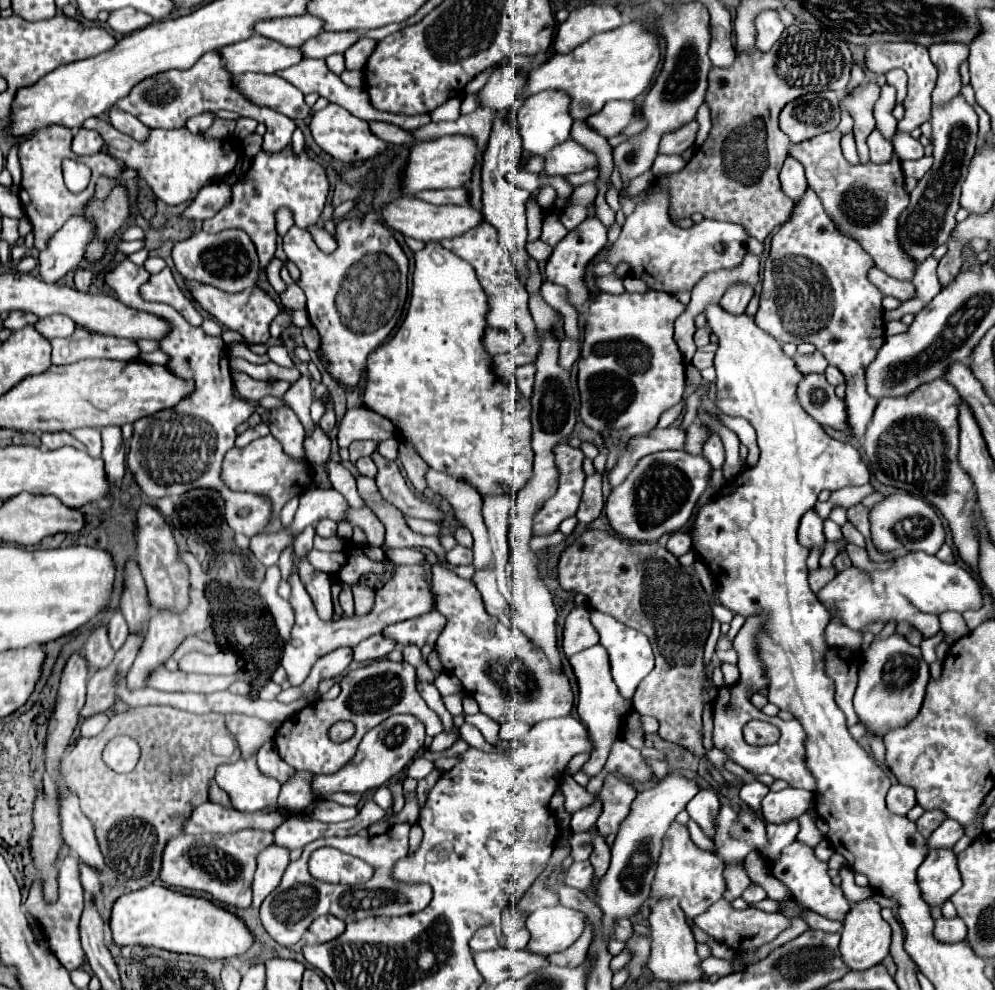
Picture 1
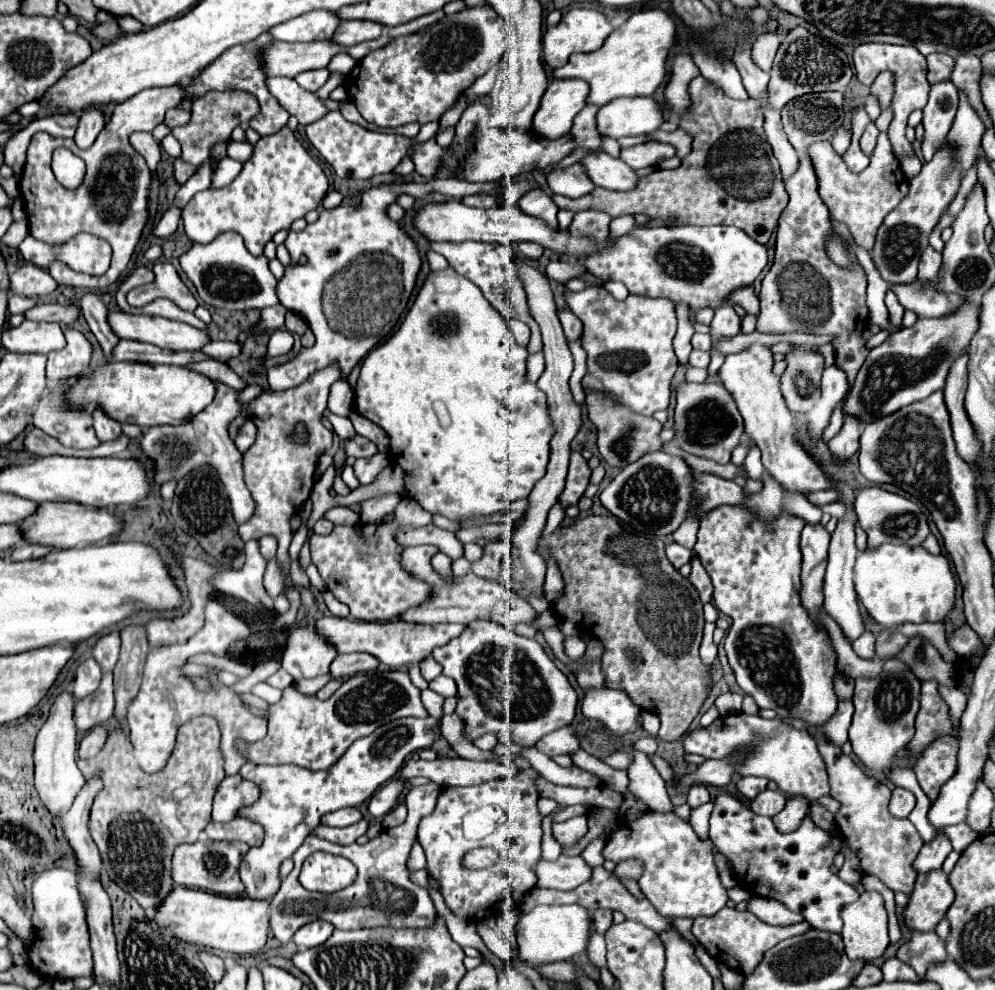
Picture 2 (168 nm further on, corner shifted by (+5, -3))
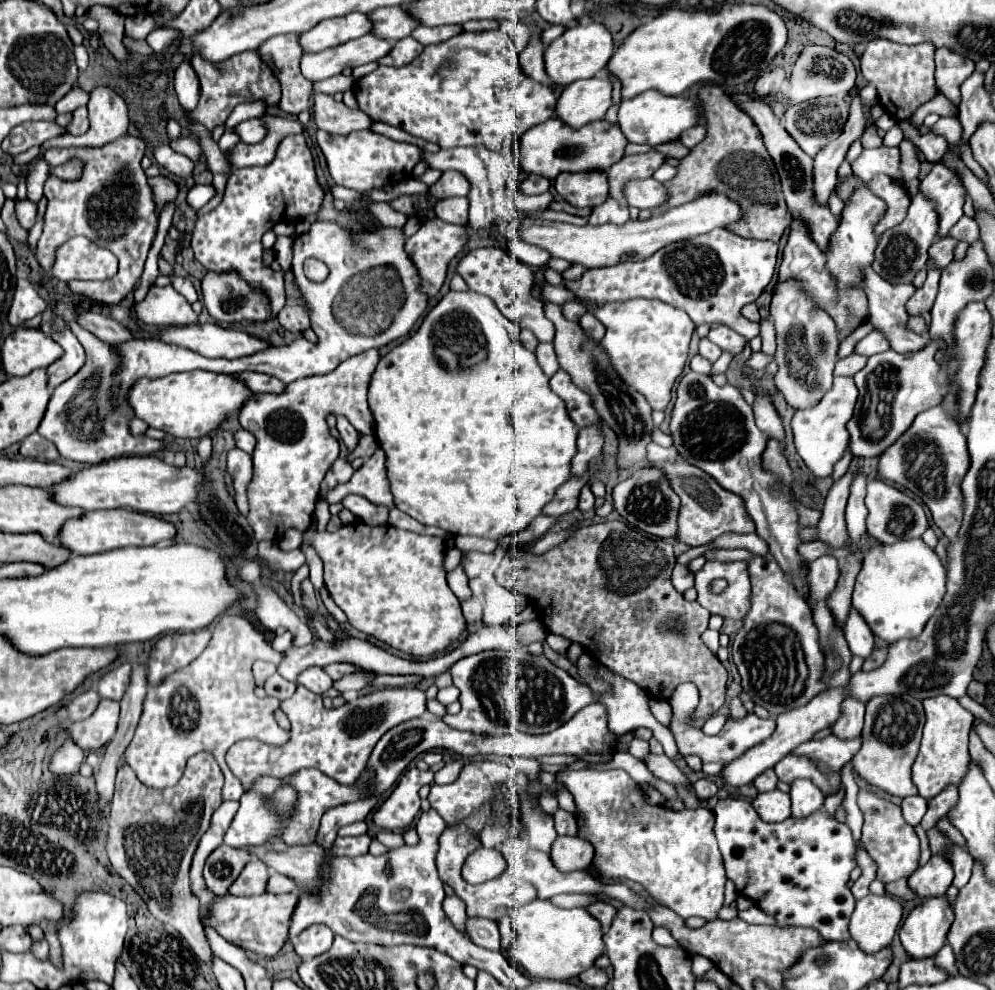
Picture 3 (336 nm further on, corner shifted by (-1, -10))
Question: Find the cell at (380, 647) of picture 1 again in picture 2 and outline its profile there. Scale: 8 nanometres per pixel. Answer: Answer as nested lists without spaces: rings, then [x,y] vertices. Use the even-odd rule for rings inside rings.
[[[349,653],[349,655],[337,655],[331,663],[331,675],[333,677],[353,677],[357,673],[367,673],[377,669],[379,663],[371,655],[365,653]]]

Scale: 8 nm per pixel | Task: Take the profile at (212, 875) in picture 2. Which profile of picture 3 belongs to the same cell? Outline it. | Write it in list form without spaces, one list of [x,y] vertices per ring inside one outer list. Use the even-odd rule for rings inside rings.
[[[221,844],[205,862],[203,868],[203,880],[209,892],[215,896],[227,896],[229,886],[237,880],[245,864],[251,860],[251,854],[247,850],[231,848],[227,844]]]

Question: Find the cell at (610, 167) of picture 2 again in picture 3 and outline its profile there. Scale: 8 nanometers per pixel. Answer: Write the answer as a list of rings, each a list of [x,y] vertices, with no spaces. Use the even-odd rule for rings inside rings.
[[[653,178],[645,180],[629,180],[623,186],[623,196],[627,198],[629,206],[639,210],[643,208],[657,208],[667,200],[667,190]]]

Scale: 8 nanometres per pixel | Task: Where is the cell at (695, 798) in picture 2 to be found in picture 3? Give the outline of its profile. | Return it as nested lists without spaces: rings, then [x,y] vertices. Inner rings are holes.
[[[701,778],[701,780],[697,780],[695,784],[693,784],[693,788],[695,788],[695,792],[697,792],[697,798],[699,800],[709,800],[711,796],[715,796],[717,794],[717,786],[711,782],[711,780],[707,780],[707,778]]]

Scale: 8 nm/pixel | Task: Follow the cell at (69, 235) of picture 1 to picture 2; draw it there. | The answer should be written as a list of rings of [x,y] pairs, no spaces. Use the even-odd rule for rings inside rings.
[[[25,265],[11,275],[11,293],[23,297],[41,297],[51,295],[57,289],[57,281],[35,265]]]

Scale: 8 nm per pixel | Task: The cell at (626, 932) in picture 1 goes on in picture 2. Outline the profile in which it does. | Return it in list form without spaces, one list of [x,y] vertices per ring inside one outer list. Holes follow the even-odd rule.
[[[597,909],[593,911],[593,927],[597,933],[603,935],[603,931],[607,931],[607,927],[613,923],[613,915],[609,909]]]

